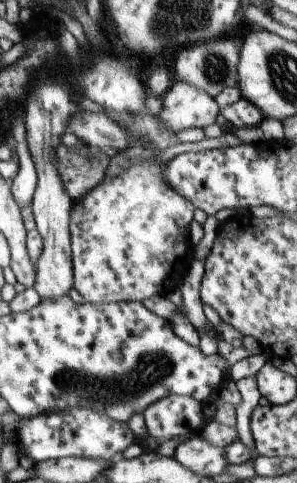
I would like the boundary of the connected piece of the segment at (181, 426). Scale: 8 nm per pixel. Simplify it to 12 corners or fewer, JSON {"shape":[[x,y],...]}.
{"shape":[[167,395],[144,411],[159,444],[193,437],[206,424],[203,404]]}

